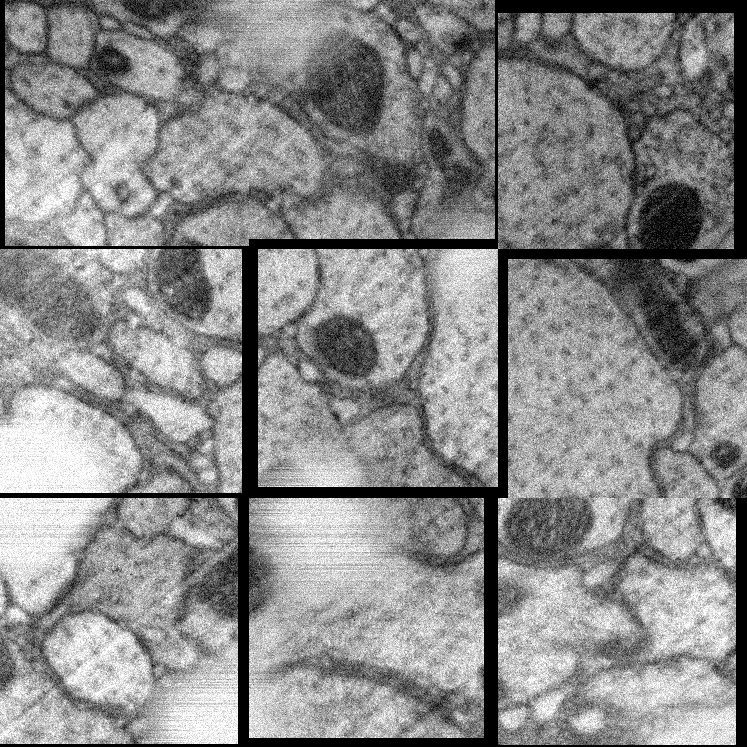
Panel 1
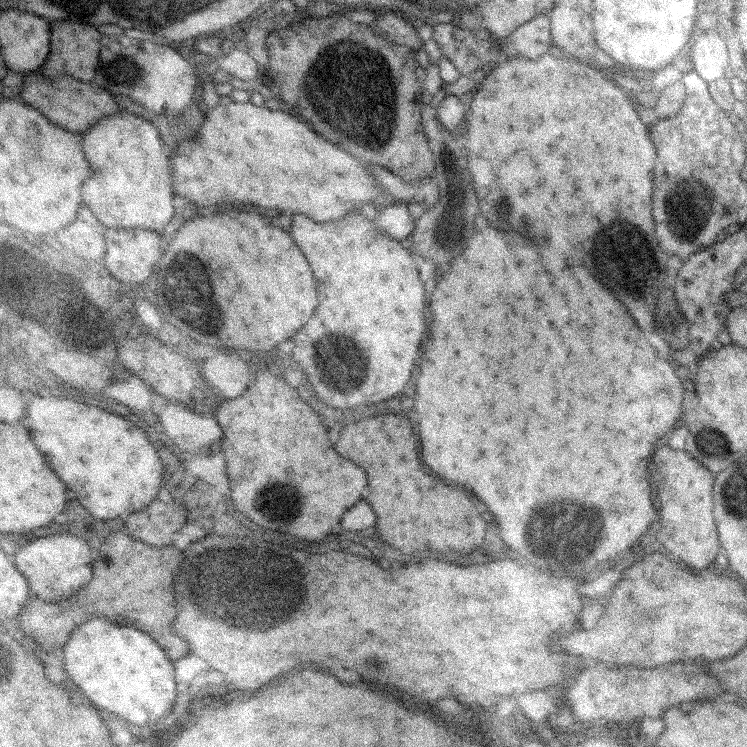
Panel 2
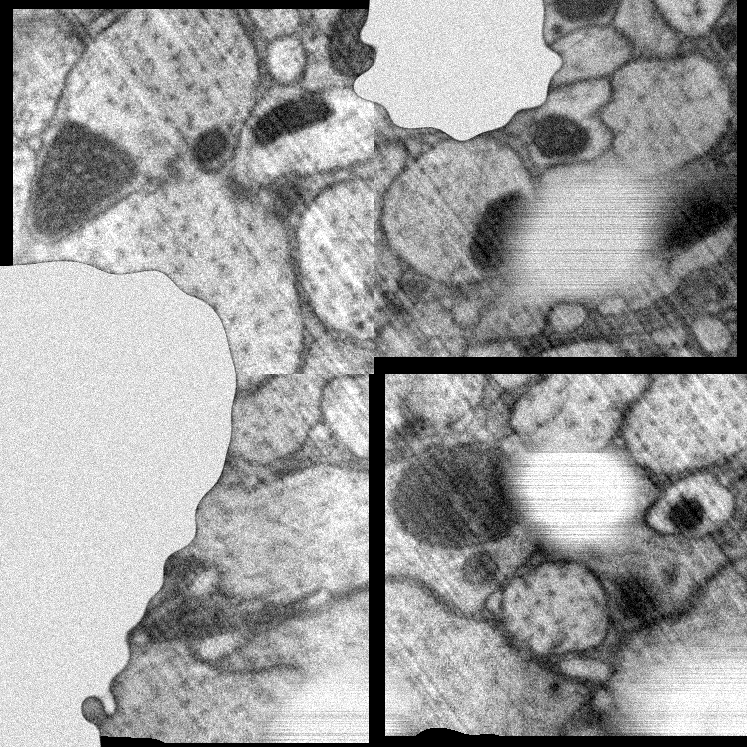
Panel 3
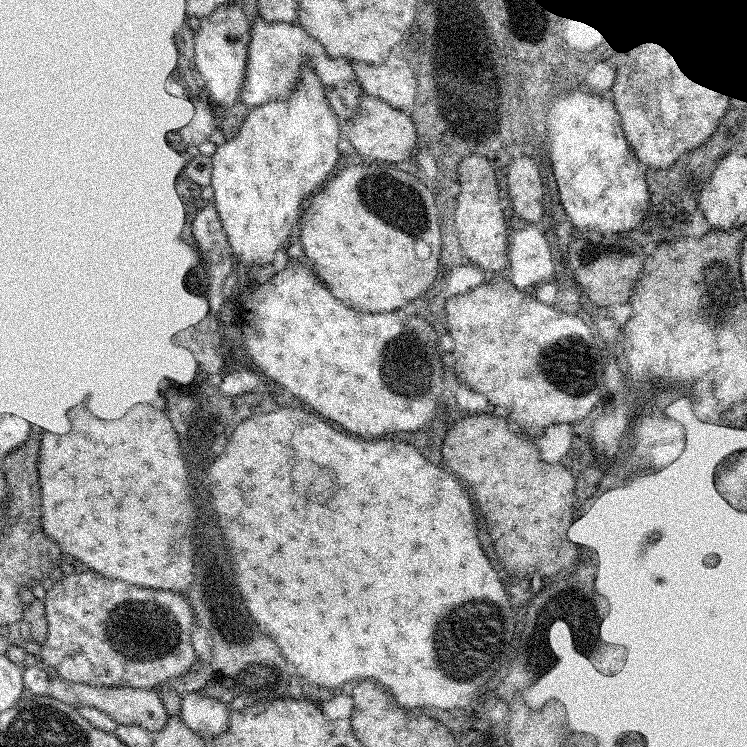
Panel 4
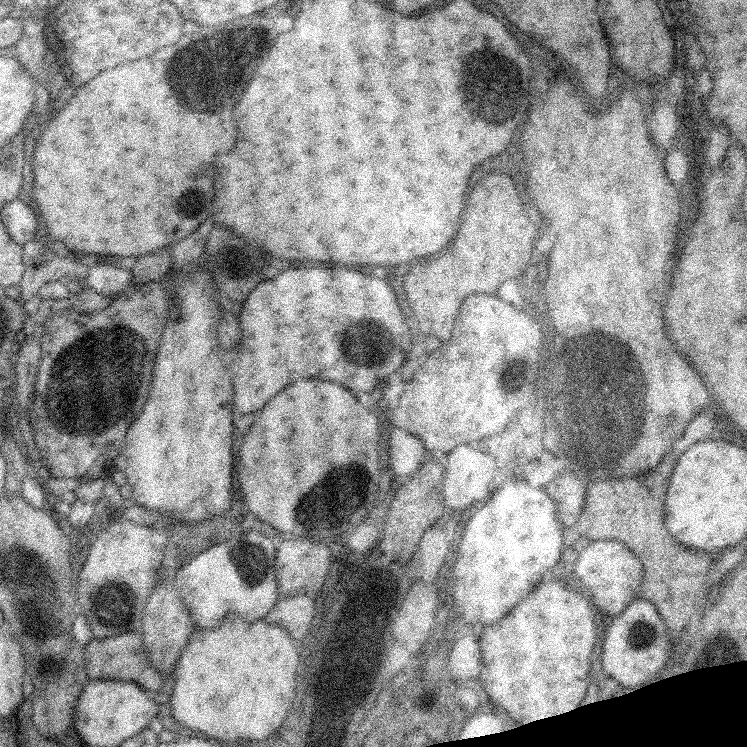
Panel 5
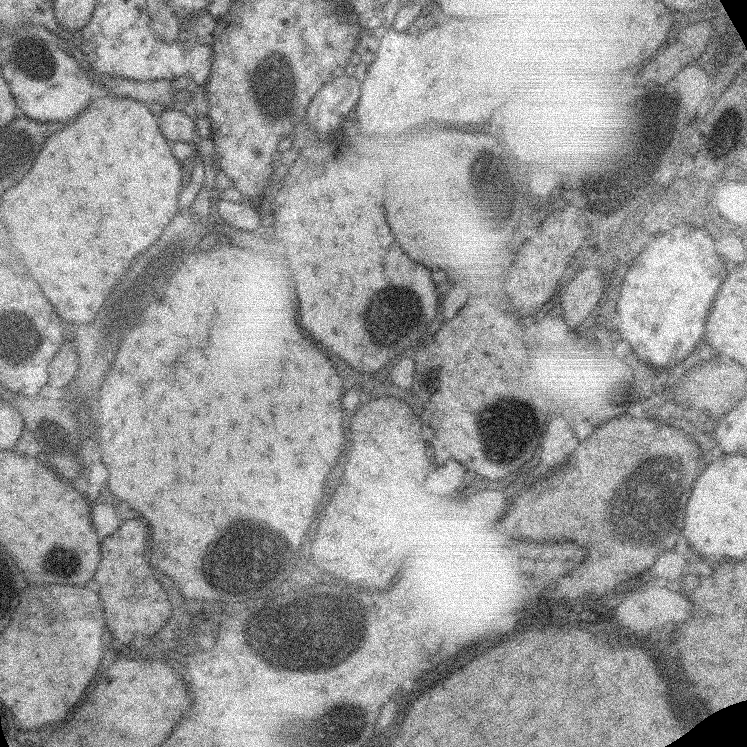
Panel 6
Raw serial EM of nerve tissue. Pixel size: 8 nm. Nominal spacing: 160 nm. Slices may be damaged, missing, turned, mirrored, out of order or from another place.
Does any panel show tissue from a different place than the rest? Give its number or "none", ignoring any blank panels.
none

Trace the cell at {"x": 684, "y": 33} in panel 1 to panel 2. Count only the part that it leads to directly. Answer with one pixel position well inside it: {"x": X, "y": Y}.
{"x": 710, "y": 57}

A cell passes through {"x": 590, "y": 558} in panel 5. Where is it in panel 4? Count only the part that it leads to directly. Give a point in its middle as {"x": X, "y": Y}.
{"x": 740, "y": 190}

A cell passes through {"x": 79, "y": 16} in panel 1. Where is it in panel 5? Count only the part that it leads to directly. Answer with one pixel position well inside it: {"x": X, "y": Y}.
{"x": 124, "y": 656}

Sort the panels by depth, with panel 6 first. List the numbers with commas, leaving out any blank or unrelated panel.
6, 4, 1, 2, 5, 3

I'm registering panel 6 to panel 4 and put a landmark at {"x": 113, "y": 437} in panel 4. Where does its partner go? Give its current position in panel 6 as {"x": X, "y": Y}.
{"x": 122, "y": 176}

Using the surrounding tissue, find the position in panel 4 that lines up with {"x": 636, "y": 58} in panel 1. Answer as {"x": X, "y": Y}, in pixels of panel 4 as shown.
{"x": 1, "y": 538}

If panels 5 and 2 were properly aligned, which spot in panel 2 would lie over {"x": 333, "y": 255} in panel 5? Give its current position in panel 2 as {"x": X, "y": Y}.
{"x": 433, "y": 349}

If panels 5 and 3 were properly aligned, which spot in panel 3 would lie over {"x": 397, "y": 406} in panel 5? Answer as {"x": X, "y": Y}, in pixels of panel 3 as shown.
{"x": 418, "y": 296}

